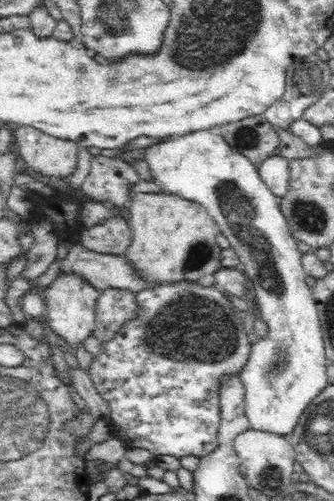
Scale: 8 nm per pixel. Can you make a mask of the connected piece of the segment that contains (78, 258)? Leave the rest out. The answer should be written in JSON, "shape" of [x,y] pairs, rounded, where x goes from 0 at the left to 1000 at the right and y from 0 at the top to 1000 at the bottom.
{"shape":[[[237,479],[219,481],[216,497],[198,517],[174,525],[177,543],[222,539],[269,559],[296,579],[365,575],[401,585],[452,573],[398,547],[374,509],[299,507],[260,497]]]}

